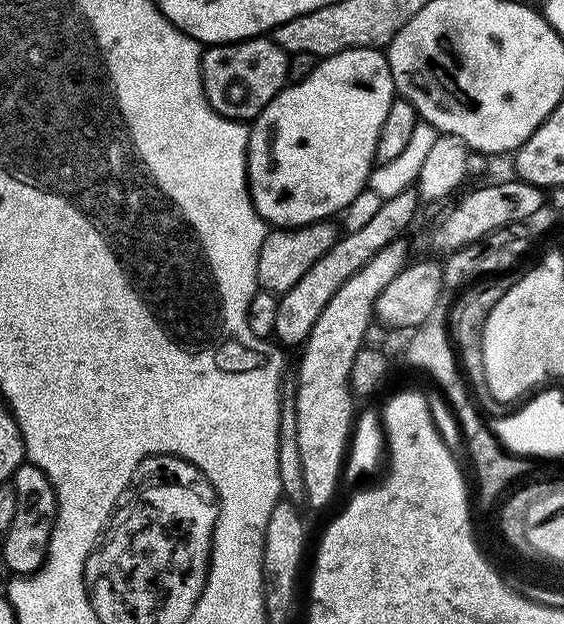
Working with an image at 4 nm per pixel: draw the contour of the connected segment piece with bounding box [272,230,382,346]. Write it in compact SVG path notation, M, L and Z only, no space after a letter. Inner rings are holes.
M365 230L358 233L345 231L337 239L335 246L326 254L322 254L322 258L318 258L318 262L314 262L314 266L310 266L310 270L306 270L306 274L302 274L302 278L298 278L294 286L290 286L290 290L279 293L278 315L274 321L272 336L281 345L303 345L308 339L310 330L314 330L314 322L318 322L322 310L326 310L326 302L334 298L342 282L346 282L355 272L362 270L362 266L366 266L370 258L374 258L376 251L382 247L382 239L380 240L378 233L372 231Z

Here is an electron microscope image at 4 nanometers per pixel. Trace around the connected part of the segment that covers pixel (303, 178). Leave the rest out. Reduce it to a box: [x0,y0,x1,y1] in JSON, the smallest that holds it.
[248,48,397,228]

